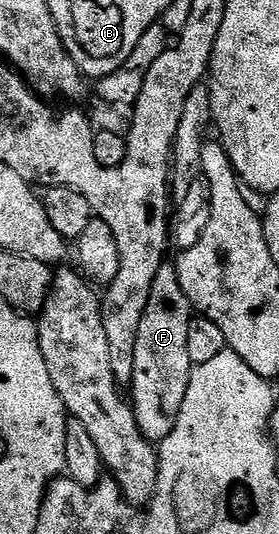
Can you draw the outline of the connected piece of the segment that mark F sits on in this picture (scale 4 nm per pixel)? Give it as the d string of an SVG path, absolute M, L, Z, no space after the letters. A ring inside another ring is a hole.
M165 263L153 279L148 303L138 327L134 347L134 369L130 396L138 430L151 444L158 445L172 433L188 390L191 370L186 340L193 310L181 289L180 279L172 264Z

